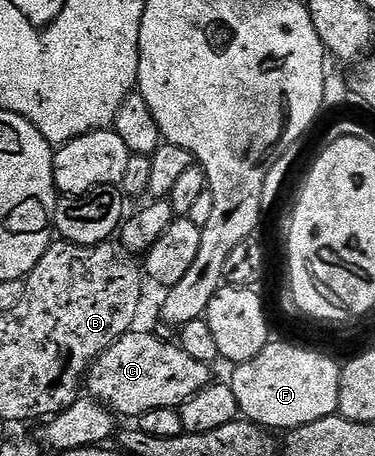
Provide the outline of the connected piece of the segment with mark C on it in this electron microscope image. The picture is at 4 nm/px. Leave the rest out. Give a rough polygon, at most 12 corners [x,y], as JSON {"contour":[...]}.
{"contour":[[134,330],[87,388],[118,417],[180,409],[214,379],[176,343]]}

